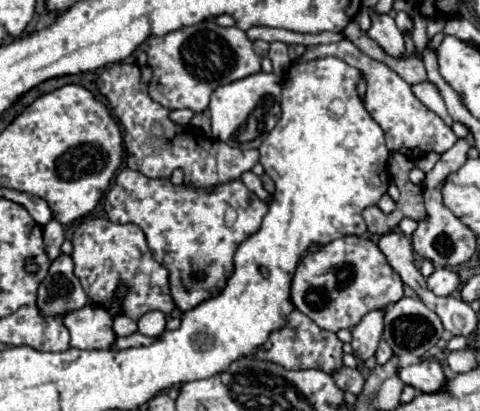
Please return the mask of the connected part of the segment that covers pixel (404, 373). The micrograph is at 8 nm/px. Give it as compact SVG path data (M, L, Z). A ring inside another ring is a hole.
M420 361L410 367L400 367L398 377L422 393L438 393L444 389L448 377L438 361Z

